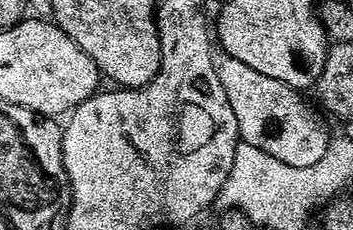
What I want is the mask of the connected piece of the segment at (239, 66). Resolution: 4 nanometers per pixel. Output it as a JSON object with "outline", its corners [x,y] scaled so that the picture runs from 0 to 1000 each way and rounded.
{"outline":[[[643,243],[615,265],[612,309],[674,522],[683,617],[742,643],[754,678],[776,678],[776,696],[799,696],[822,730],[867,730],[912,696],[935,613],[929,548],[861,448],[864,413],[853,396],[799,365],[799,348],[776,348],[776,330],[742,330],[742,313],[720,313],[686,261]]]}

